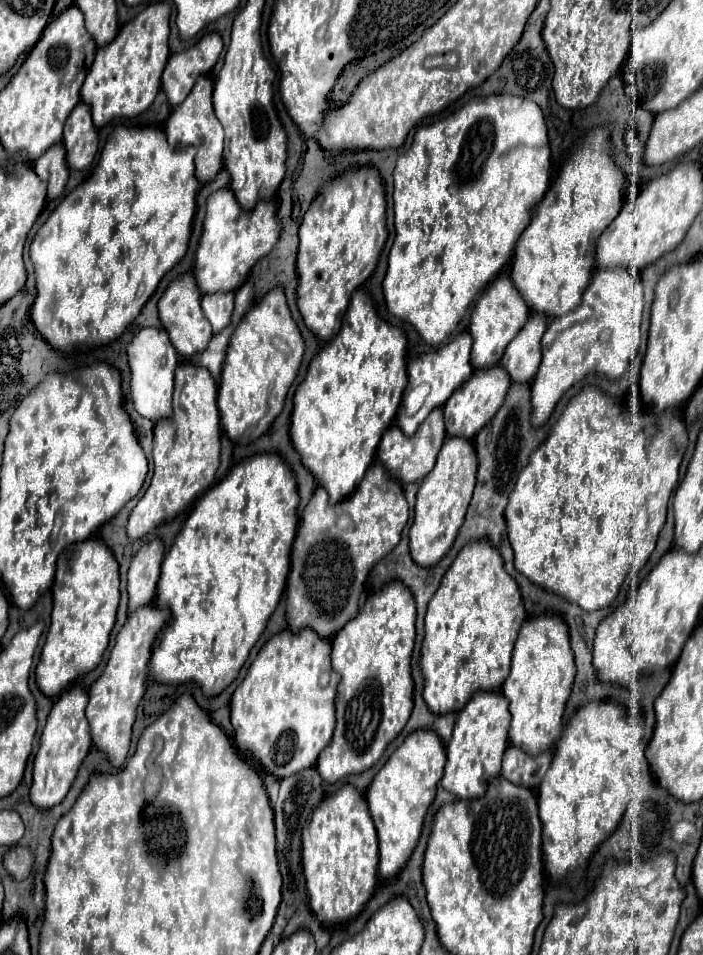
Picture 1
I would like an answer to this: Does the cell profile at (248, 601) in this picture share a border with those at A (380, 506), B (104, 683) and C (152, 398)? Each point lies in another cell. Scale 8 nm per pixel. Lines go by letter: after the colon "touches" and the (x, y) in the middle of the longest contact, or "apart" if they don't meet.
A: touches (289, 565)
B: touches (155, 636)
C: apart

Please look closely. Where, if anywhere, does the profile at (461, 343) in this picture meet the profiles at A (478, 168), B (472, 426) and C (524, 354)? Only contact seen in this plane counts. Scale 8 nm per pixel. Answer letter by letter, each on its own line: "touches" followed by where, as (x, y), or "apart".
A: touches (443, 344)
B: touches (459, 387)
C: apart

